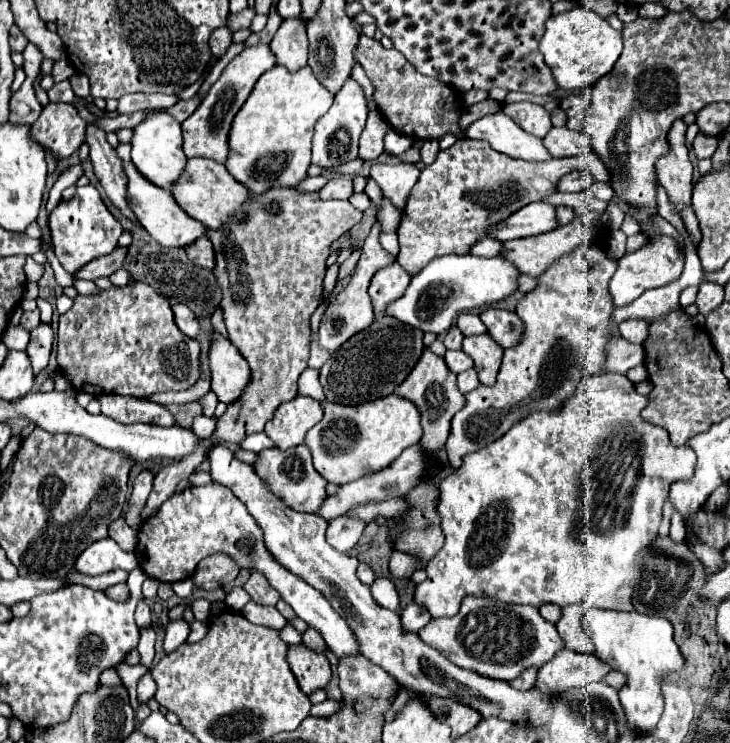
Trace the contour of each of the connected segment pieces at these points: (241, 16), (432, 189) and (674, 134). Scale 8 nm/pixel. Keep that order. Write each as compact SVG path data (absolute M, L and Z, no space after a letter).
M244 8L244 10L238 12L238 14L230 14L226 26L228 26L232 32L236 32L236 30L240 30L240 28L248 28L250 22L252 22L252 18L254 18L254 14L256 14L254 8Z
M458 140L448 150L438 152L436 162L426 166L414 184L398 226L400 252L396 262L414 276L436 256L468 254L478 240L486 238L492 224L504 222L526 204L554 194L558 180L572 170L588 170L598 182L606 182L606 166L592 152L578 158L522 162L498 154L486 142Z
M682 120L674 122L668 134L670 154L658 160L658 182L666 190L674 212L680 214L686 206L690 206L692 198L692 162L688 158L688 150L684 146L686 124Z

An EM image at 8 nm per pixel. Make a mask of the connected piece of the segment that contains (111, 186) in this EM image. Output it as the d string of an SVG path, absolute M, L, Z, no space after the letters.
M94 122L86 124L86 144L90 148L90 162L94 166L94 174L98 176L106 196L122 212L122 216L126 216L128 220L132 220L134 224L140 226L138 218L134 216L134 212L130 210L128 200L126 200L128 176L124 172L122 160L118 158L116 150L108 144L106 132L102 128L98 128Z

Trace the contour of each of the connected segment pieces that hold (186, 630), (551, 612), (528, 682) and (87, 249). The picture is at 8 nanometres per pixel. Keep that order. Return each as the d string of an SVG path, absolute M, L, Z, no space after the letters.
M184 618L172 620L166 628L166 640L164 640L164 650L166 652L174 652L178 648L178 644L184 644L186 638L190 634L190 622L186 622Z
M546 604L546 606L540 608L540 614L542 614L548 622L556 624L556 622L560 620L560 616L562 616L562 608L560 608L560 606L554 606L554 604Z
M526 670L526 674L520 674L516 680L510 682L512 688L516 688L516 690L530 690L534 686L534 682L536 682L536 672L538 670Z
M92 184L78 188L70 200L60 200L60 204L48 216L48 228L52 234L52 250L70 274L80 270L86 262L110 254L116 248L118 236L122 234L120 222L110 214L100 198L100 192Z

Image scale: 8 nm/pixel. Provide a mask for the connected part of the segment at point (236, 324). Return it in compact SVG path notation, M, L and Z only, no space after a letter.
M298 190L250 194L246 210L250 210L246 222L230 224L226 230L208 230L208 236L216 250L214 274L218 274L218 284L224 292L224 322L232 344L250 364L252 382L242 398L230 404L218 418L210 438L200 442L192 454L164 466L156 474L142 520L150 518L176 492L178 482L186 480L214 446L238 444L248 434L262 432L274 410L298 394L298 378L308 366L310 316L320 306L328 248L362 220L362 212L346 200L320 200L316 192L300 194Z

